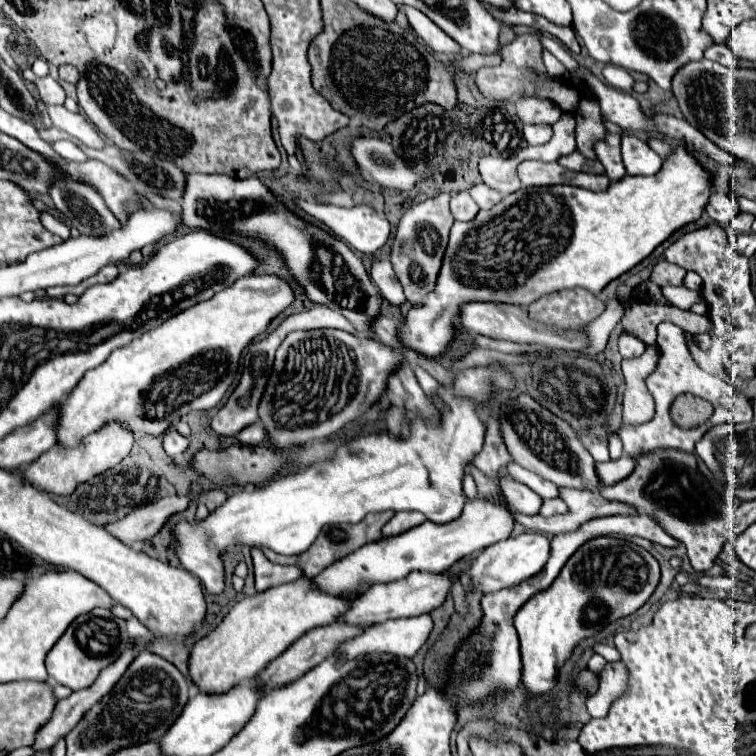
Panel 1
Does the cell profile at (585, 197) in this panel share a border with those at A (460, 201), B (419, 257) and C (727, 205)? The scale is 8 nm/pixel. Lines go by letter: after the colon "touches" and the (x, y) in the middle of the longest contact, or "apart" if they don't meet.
A: touches (469, 219)
B: touches (442, 259)
C: touches (708, 200)

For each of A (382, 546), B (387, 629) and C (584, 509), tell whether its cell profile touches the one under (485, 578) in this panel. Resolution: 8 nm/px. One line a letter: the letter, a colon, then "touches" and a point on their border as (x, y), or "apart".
A: touches (492, 544)
B: apart
C: touches (538, 532)

